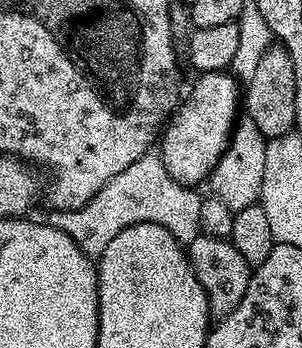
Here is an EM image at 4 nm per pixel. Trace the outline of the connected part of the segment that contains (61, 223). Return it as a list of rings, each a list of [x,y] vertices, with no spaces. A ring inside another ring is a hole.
[[[149,154],[116,174],[90,202],[73,212],[56,212],[50,222],[92,258],[99,257],[122,230],[138,224],[160,225],[181,244],[189,244],[200,232],[198,212],[202,198],[195,192],[171,179],[163,161],[157,155]]]

